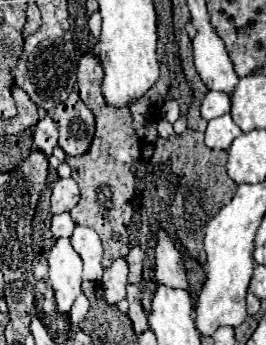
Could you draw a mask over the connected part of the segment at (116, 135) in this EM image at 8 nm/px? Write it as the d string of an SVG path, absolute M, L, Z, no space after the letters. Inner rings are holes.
M88 53L80 57L78 63L78 87L80 87L80 99L88 105L88 109L96 117L96 133L90 143L88 153L84 155L68 155L66 163L72 167L72 179L78 183L82 197L78 205L70 211L72 221L78 225L90 225L100 235L104 245L104 267L108 267L114 259L126 257L128 247L128 233L126 227L132 221L134 209L132 209L132 195L134 195L134 173L132 165L140 159L140 147L142 141L132 129L132 115L130 109L116 109L114 105L108 105L104 101L104 95L100 93L100 81L104 79L104 71L98 63L98 59Z

